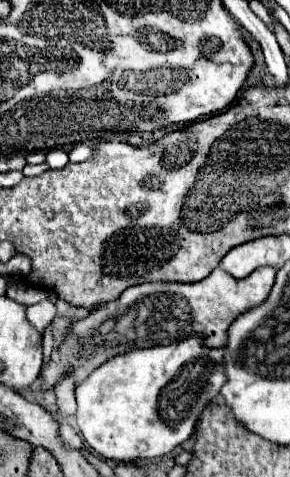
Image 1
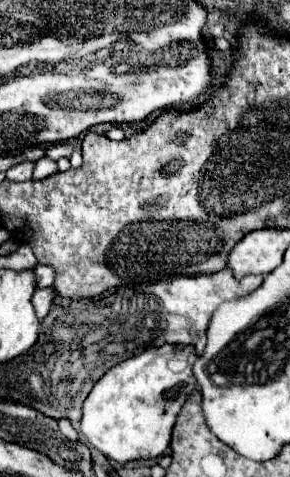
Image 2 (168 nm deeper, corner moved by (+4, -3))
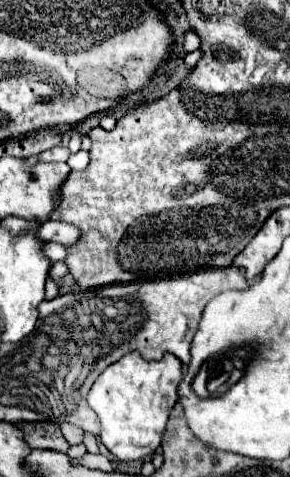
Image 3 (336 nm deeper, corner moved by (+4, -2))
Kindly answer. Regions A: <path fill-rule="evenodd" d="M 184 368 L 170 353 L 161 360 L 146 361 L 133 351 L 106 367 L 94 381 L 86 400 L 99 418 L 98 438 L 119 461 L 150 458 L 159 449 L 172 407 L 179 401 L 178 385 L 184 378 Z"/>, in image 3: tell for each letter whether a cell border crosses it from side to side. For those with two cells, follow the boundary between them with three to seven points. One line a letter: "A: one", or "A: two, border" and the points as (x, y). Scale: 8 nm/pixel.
A: one

